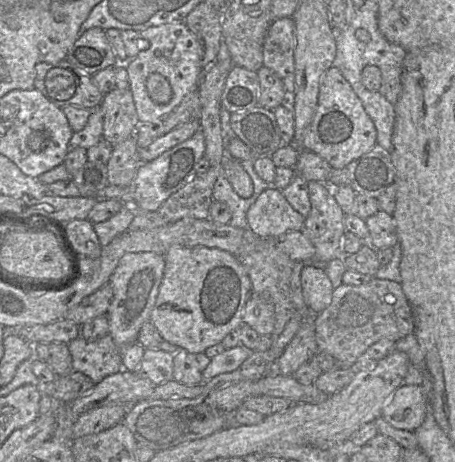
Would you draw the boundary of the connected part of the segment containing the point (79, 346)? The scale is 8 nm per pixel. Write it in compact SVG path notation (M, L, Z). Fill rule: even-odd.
M109 334L92 342L78 336L68 343L72 371L85 374L96 385L123 369L118 348Z

